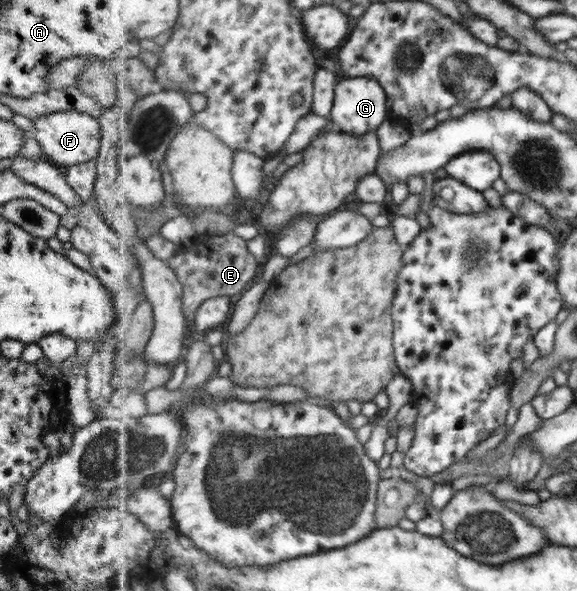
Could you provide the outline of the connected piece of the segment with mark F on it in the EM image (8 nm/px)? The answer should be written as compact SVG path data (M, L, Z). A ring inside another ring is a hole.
M63 111L30 121L33 124L33 131L29 136L37 140L42 154L54 166L72 167L96 159L101 133L97 120L92 116L82 112Z

